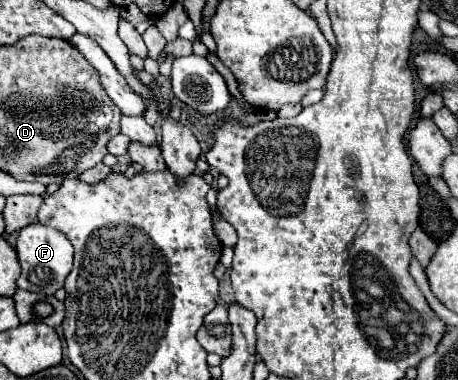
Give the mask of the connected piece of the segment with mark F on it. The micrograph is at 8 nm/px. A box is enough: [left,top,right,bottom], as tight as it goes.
[16,223,74,295]

